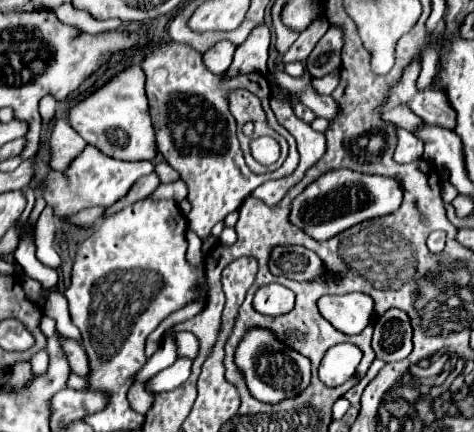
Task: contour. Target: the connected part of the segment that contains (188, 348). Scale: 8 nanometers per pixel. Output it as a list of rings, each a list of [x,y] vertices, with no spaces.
[[[193,332],[175,334],[175,344],[177,344],[177,356],[179,358],[195,360],[195,356],[199,354],[199,340]]]

